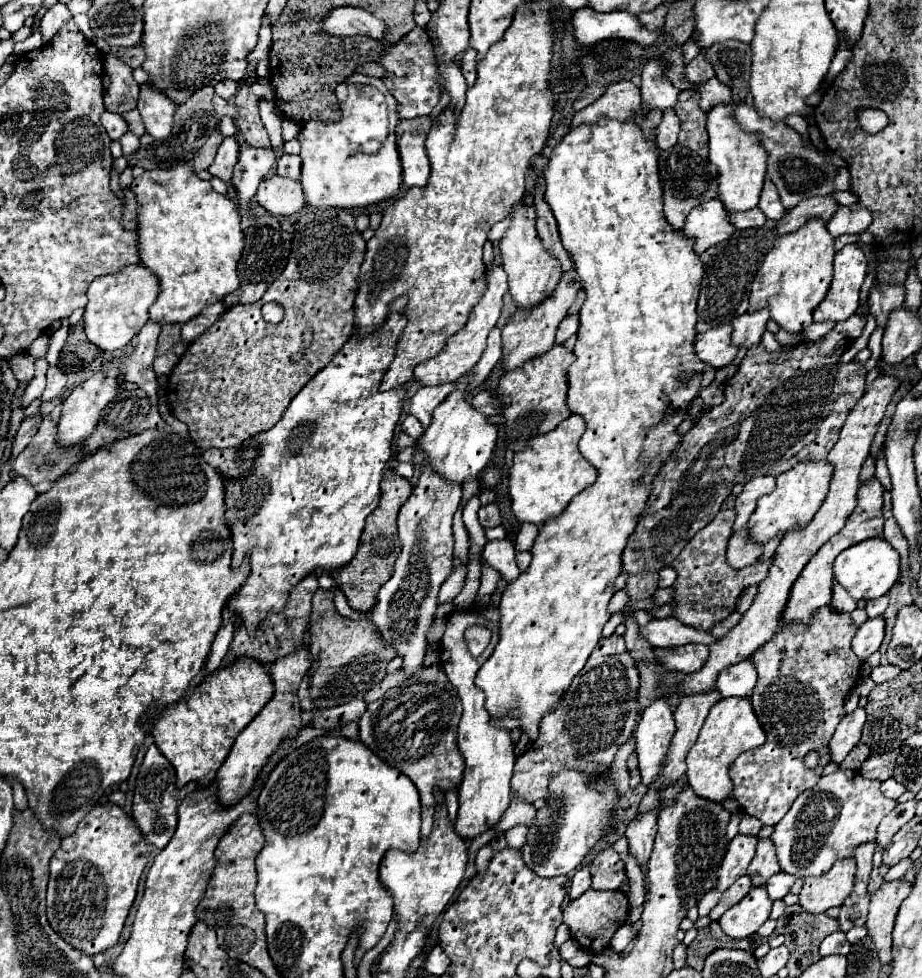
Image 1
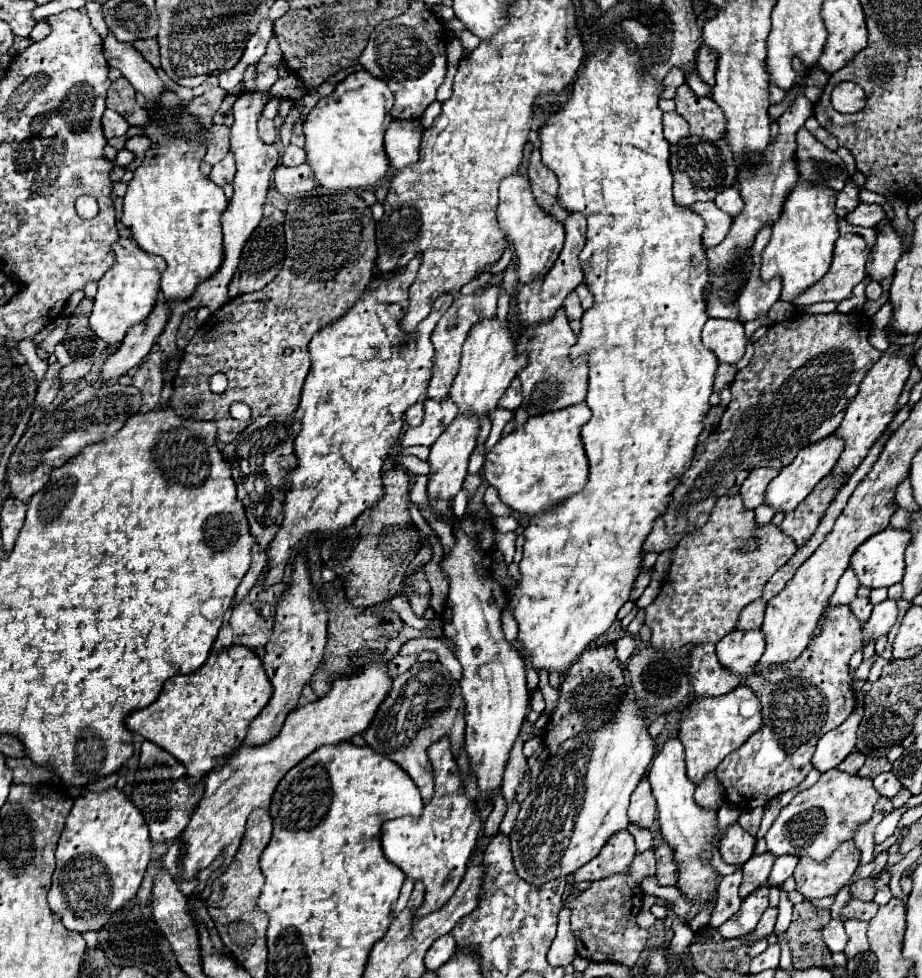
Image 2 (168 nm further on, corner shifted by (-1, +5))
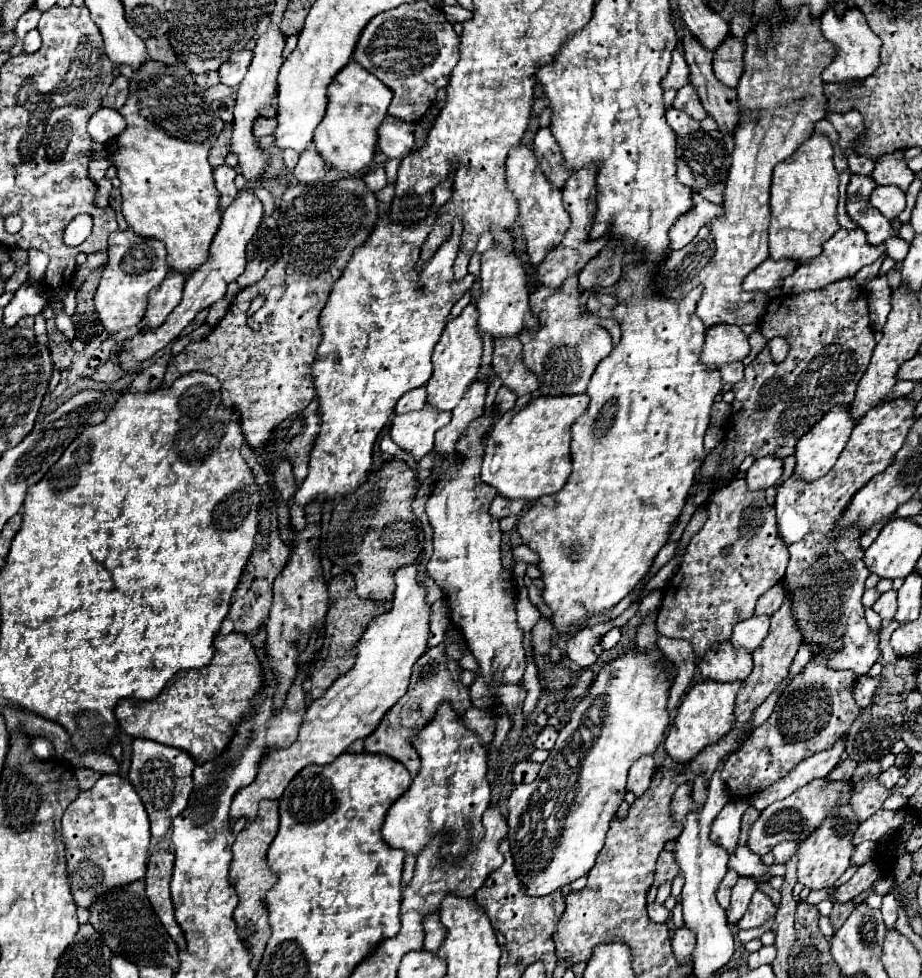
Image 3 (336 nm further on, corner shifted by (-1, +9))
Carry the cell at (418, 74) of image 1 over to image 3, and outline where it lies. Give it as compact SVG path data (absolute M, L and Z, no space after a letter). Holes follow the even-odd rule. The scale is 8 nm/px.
M414 1L370 19L356 43L352 59L392 89L394 99L388 109L392 117L420 121L434 103L436 91L448 85L452 67L458 63L458 43L458 35L440 7L432 7L428 1Z

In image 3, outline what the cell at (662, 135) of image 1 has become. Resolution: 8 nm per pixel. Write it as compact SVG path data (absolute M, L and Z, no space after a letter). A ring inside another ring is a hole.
M670 107L670 109L666 111L666 119L668 119L668 125L672 127L672 131L674 131L678 137L688 135L688 133L700 129L700 123L698 123L698 121L694 121L690 115L686 115L686 113L682 113L682 111L674 109L674 107Z

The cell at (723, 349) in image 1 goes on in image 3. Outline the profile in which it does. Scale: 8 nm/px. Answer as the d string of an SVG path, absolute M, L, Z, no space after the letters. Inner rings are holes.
M716 325L706 331L706 343L700 359L710 367L720 367L724 363L742 361L748 353L748 337L738 325Z

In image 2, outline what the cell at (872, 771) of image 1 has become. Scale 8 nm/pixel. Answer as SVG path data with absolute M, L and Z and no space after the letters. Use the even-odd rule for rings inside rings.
M880 757L880 759L866 759L864 767L858 771L860 777L868 777L868 779L874 779L876 775L884 773L884 771L890 771L892 769L892 763L886 759L886 757Z

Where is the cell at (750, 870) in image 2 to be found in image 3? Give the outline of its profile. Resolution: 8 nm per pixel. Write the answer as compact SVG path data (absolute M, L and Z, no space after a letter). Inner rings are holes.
M740 877L738 879L738 883L732 887L732 903L728 909L730 923L736 923L746 913L746 907L748 907L756 889L758 889L758 885L756 885L754 877Z

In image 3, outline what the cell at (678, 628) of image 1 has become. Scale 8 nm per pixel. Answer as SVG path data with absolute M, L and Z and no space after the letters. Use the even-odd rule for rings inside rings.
M762 615L762 617L750 617L746 621L740 621L734 627L730 643L736 649L754 651L754 649L758 649L764 643L764 639L768 635L768 629L770 629L770 617L766 617L766 615Z

